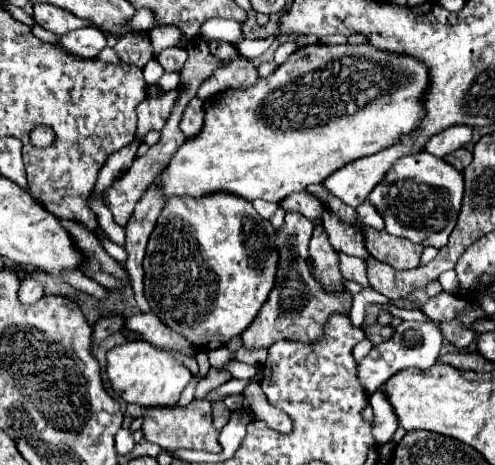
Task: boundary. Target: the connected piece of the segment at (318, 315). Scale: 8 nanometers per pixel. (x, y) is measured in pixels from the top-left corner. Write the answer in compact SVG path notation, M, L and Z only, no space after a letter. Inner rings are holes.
M286 214L282 230L276 230L276 246L280 252L280 262L278 262L278 284L270 292L270 298L266 306L262 306L258 318L242 332L242 342L244 348L268 348L278 340L292 340L292 342L304 342L304 344L314 344L322 340L324 326L332 314L342 314L348 316L352 308L352 294L342 292L342 294L332 294L326 292L314 276L310 274L306 266L306 256L308 256L308 242L312 236L312 222L308 218L302 218L302 214Z

